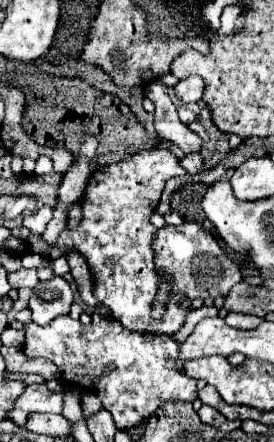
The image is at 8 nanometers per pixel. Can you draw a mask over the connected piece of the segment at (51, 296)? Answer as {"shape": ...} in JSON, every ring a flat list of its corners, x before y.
{"shape":[[52,277,48,281,38,281,28,299,28,309,32,313,32,321,38,325,46,325,58,315,68,315,72,305,72,289,62,277]]}

